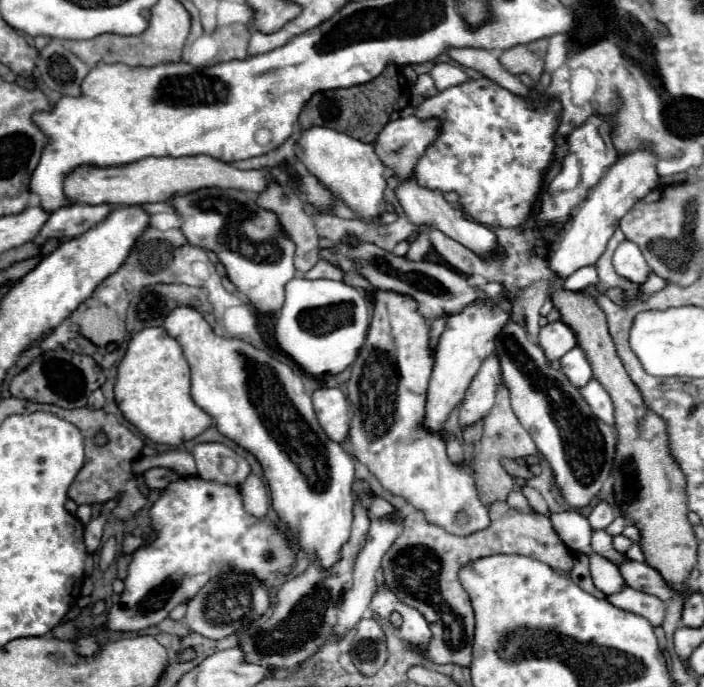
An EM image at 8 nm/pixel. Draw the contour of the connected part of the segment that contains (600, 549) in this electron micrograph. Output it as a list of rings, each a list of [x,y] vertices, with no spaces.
[[[599,529],[599,531],[593,531],[591,547],[593,547],[593,551],[595,551],[595,553],[599,553],[599,555],[605,555],[609,561],[613,561],[613,563],[617,563],[617,565],[621,565],[621,563],[625,563],[625,561],[627,561],[627,555],[625,555],[625,553],[619,553],[619,551],[615,551],[611,535],[609,535],[607,531],[603,531],[603,529]]]

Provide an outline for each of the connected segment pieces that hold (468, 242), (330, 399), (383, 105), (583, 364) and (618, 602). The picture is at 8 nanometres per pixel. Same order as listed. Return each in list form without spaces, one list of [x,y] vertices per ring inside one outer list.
[[[401,181],[401,185],[397,187],[397,197],[399,197],[399,201],[401,201],[403,209],[405,209],[405,215],[415,225],[437,227],[445,235],[449,235],[451,239],[463,243],[465,247],[469,247],[471,251],[475,251],[481,257],[489,257],[497,249],[497,239],[495,239],[493,229],[489,229],[489,227],[485,227],[485,225],[481,225],[481,223],[465,217],[465,213],[457,205],[451,205],[451,203],[447,203],[443,199],[441,191],[429,191],[425,187],[417,185],[415,181]]]
[[[321,387],[313,393],[313,405],[317,419],[327,433],[337,443],[343,443],[349,433],[349,413],[347,413],[347,397],[341,389]]]
[[[387,65],[385,71],[377,79],[373,79],[365,85],[315,93],[303,107],[297,125],[299,125],[299,131],[307,131],[311,127],[331,127],[331,129],[347,133],[349,137],[355,137],[363,143],[373,143],[377,133],[391,119],[391,113],[405,109],[409,105],[409,99],[411,99],[409,85],[407,85],[401,69],[397,65]]]
[[[579,347],[571,349],[569,353],[565,353],[561,357],[561,369],[569,377],[569,381],[577,387],[583,387],[583,385],[587,385],[587,381],[593,379],[593,369],[591,369],[585,353]]]
[[[625,587],[623,591],[619,591],[615,595],[609,595],[607,599],[611,601],[611,605],[615,605],[615,607],[619,607],[623,611],[637,613],[637,615],[645,617],[653,627],[661,625],[663,619],[665,619],[667,605],[659,597],[651,597],[649,593]]]

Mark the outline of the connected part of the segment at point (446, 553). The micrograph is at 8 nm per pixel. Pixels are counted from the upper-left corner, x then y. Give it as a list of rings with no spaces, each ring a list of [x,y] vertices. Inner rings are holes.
[[[495,503],[489,507],[491,525],[483,531],[477,531],[467,537],[457,537],[447,533],[441,527],[435,527],[425,521],[421,511],[411,511],[403,519],[403,531],[393,541],[389,551],[383,557],[385,585],[391,587],[397,597],[415,609],[419,609],[431,631],[433,639],[425,657],[433,663],[455,663],[469,667],[471,663],[471,645],[473,645],[473,607],[469,595],[457,579],[457,571],[479,557],[495,553],[517,553],[529,555],[531,559],[543,561],[549,565],[549,519],[539,513],[519,513],[507,503]]]

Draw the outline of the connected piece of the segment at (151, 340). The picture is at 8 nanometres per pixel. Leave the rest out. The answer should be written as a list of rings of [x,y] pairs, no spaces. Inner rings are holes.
[[[163,327],[143,329],[135,333],[129,343],[131,347],[127,347],[125,357],[117,367],[115,383],[115,401],[123,417],[153,443],[173,447],[207,431],[213,425],[213,419],[191,399],[189,365],[181,345]]]

